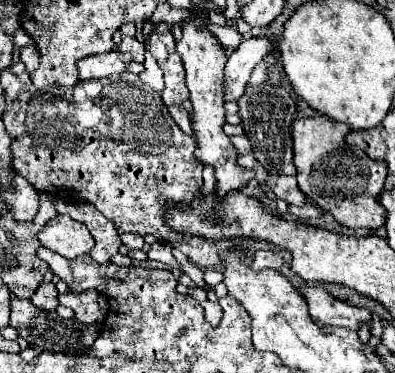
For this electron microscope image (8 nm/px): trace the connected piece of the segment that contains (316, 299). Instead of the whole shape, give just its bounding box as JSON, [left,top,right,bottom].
[298,286,372,330]

